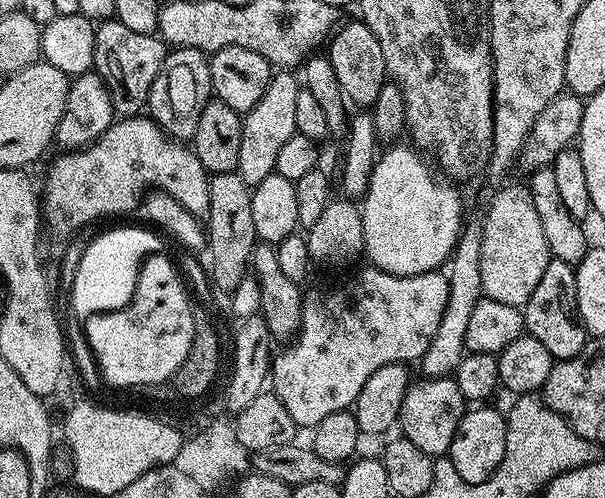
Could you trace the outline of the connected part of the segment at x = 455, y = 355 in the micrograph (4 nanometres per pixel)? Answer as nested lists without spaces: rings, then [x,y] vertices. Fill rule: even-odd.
[[[482,217],[475,218],[466,223],[462,227],[459,243],[455,245],[455,252],[449,259],[449,267],[446,271],[447,287],[449,288],[449,296],[445,306],[445,316],[441,316],[441,324],[437,327],[437,336],[433,336],[429,348],[424,352],[421,359],[421,367],[423,366],[423,374],[429,378],[449,378],[454,375],[457,364],[461,364],[464,354],[468,353],[465,344],[465,332],[469,328],[469,316],[473,316],[473,308],[479,303],[480,298],[484,297],[483,285],[481,284],[481,242],[483,240],[483,221]]]

